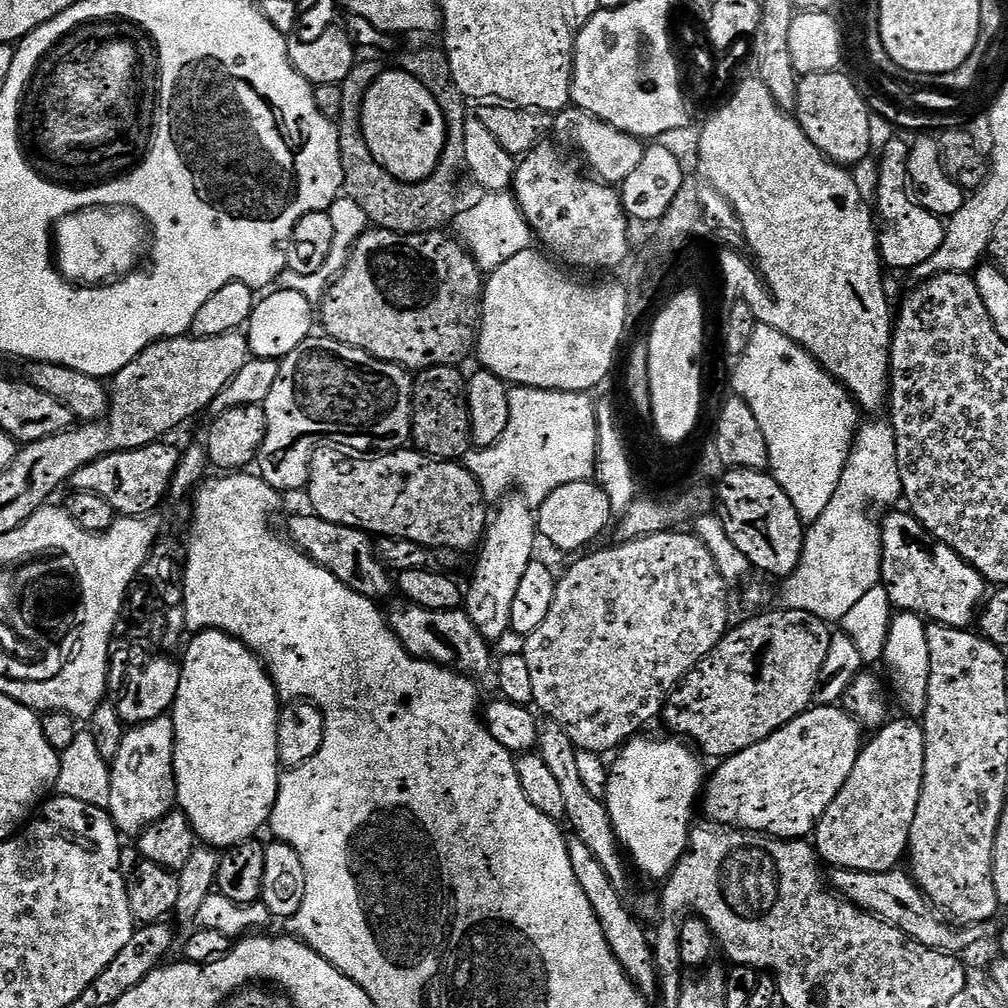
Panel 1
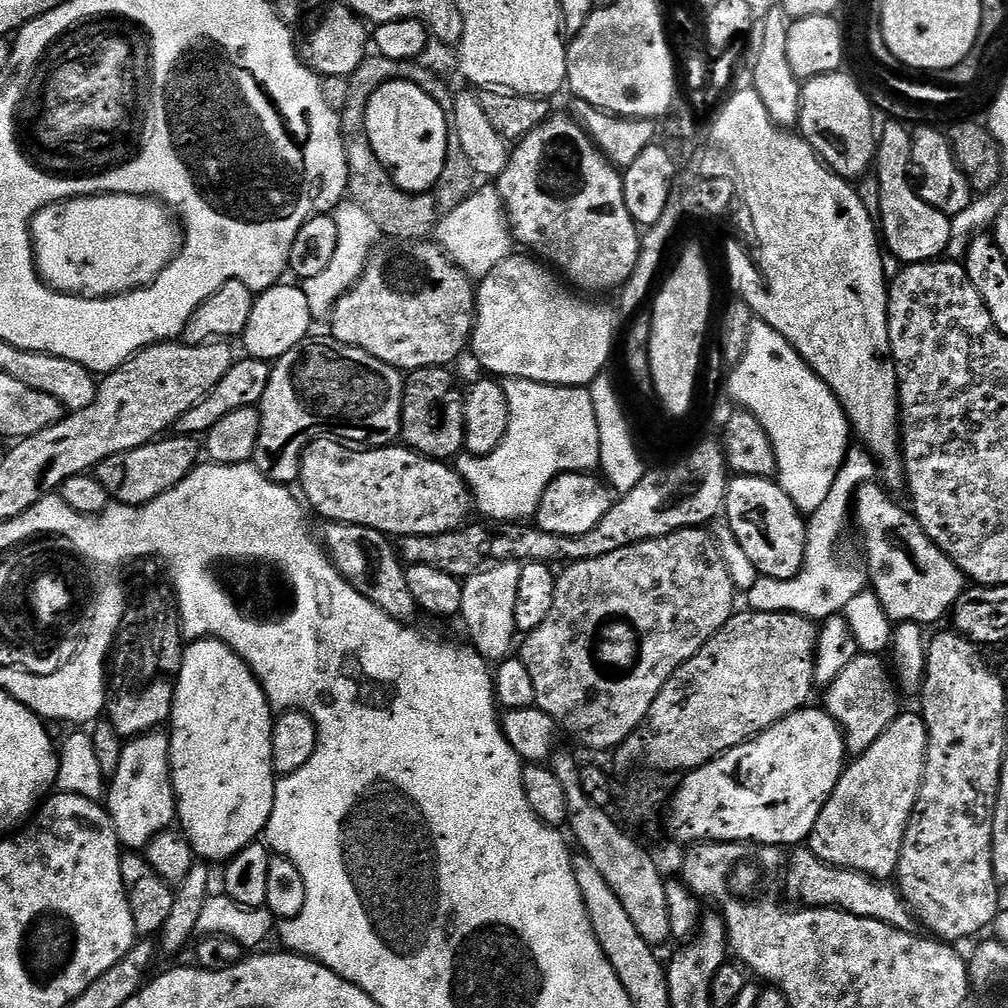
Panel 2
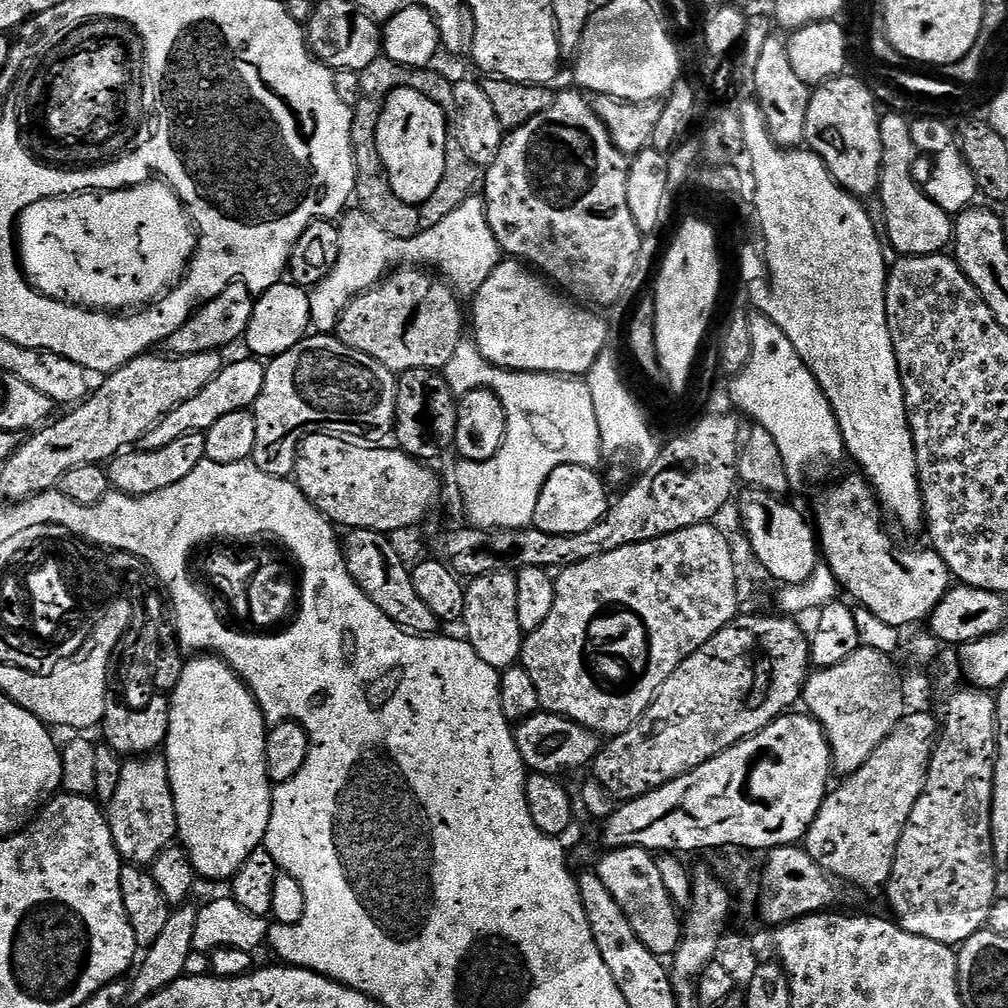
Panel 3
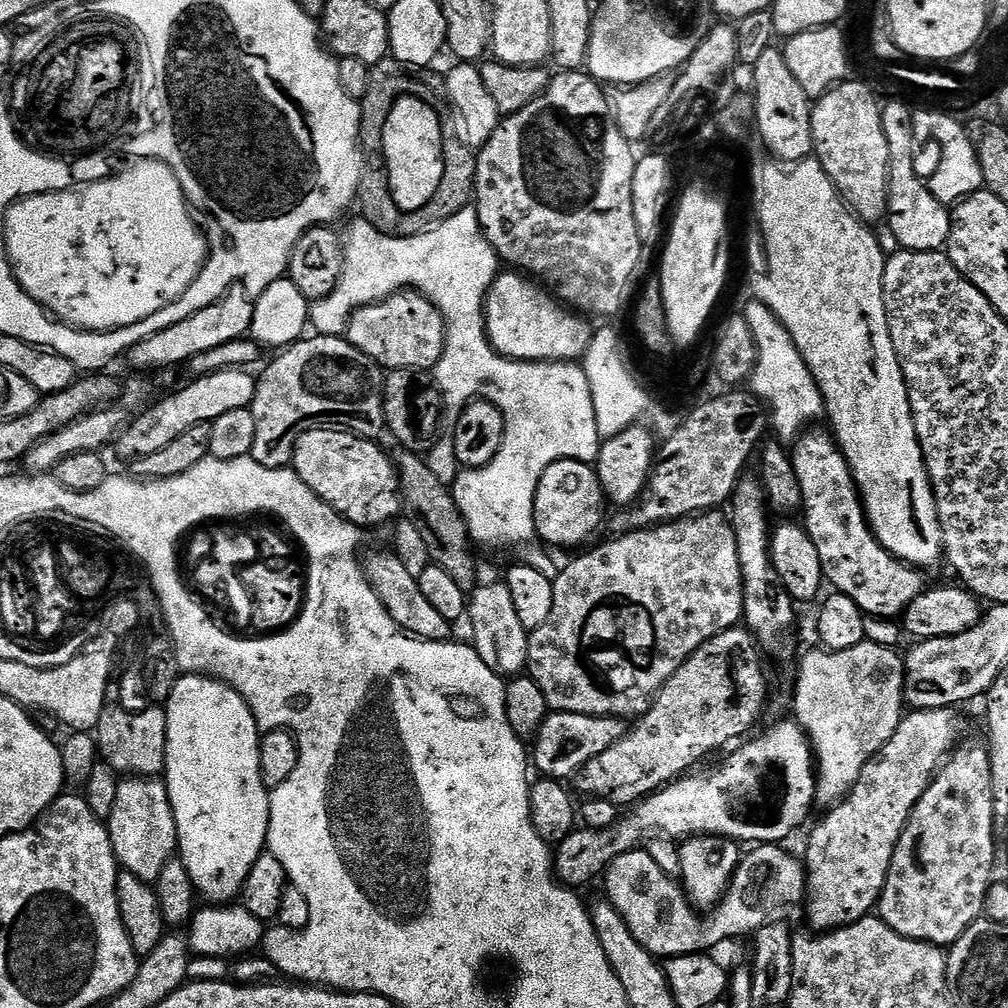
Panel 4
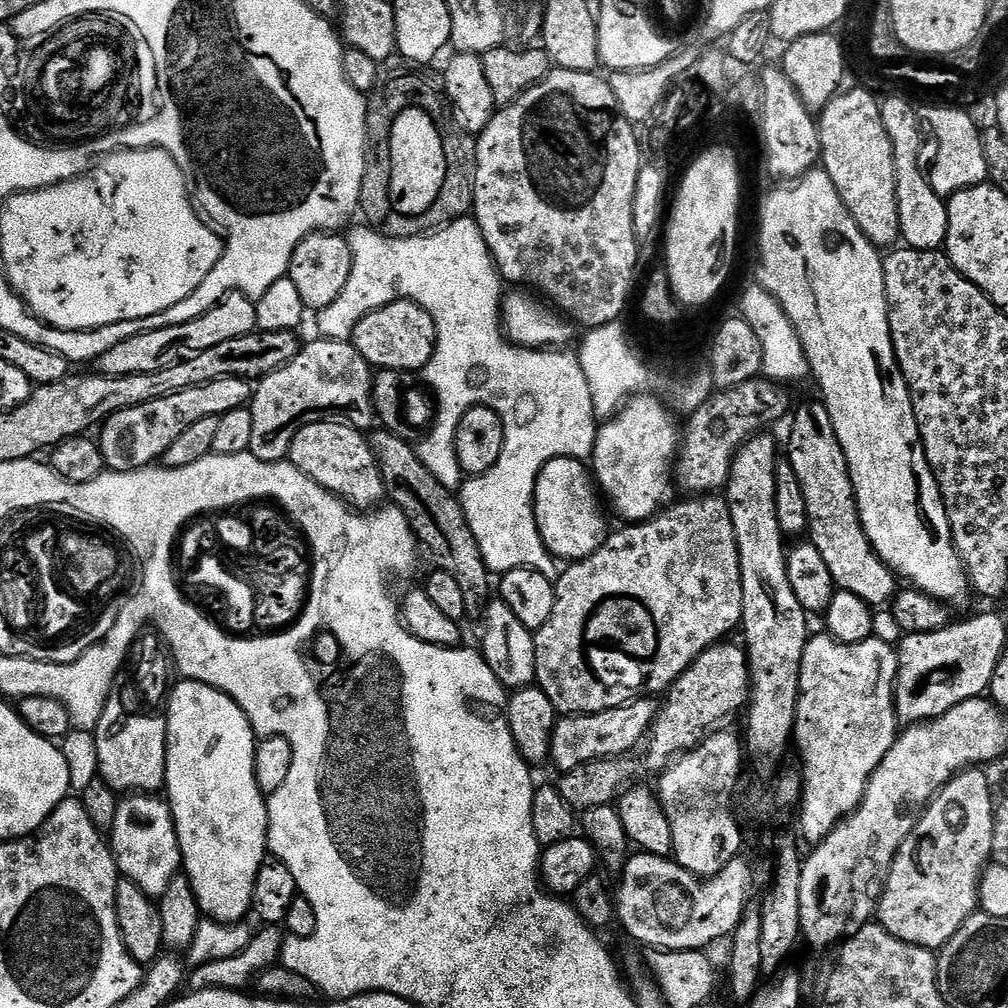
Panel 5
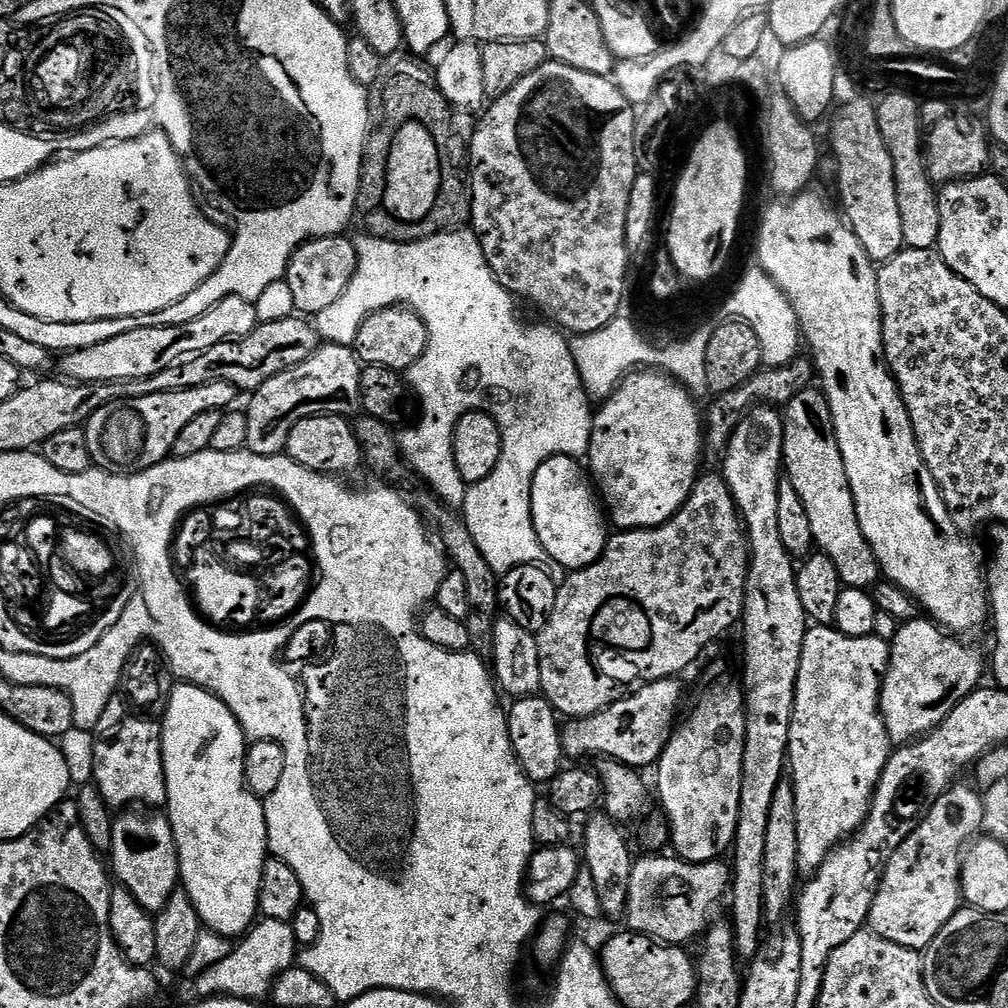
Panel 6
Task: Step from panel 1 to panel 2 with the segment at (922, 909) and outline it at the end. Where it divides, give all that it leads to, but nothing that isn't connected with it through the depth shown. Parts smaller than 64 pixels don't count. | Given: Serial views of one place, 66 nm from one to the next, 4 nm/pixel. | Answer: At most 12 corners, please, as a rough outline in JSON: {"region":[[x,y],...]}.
{"region":[[793,847],[789,894],[903,932],[918,921],[895,883]]}

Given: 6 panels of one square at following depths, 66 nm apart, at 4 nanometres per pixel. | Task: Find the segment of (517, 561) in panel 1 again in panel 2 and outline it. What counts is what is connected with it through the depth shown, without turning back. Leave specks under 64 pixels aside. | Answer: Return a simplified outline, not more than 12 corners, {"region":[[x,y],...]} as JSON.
{"region":[[493,563],[463,581],[471,647],[507,660],[518,640],[521,565]]}

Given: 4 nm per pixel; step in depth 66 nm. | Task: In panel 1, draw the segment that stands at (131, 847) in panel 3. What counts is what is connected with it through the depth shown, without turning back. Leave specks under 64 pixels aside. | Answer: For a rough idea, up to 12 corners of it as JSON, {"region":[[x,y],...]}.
{"region":[[171,715],[133,724],[106,809],[125,837],[177,807]]}

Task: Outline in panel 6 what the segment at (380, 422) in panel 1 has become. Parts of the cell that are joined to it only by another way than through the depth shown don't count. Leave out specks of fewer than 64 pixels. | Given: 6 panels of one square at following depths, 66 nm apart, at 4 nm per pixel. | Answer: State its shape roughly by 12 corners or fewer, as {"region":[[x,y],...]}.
{"region":[[328,342],[246,405],[247,451],[284,452],[302,418],[361,411],[362,365]]}

